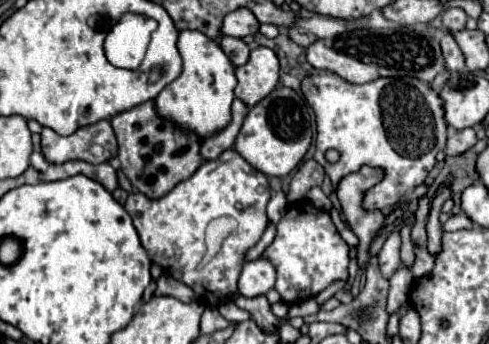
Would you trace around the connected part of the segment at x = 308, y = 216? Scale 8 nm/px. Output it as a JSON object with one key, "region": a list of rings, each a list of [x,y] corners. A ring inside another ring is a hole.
{"region":[[[307,199],[289,205],[287,213],[277,223],[273,243],[259,255],[259,259],[267,259],[275,267],[275,289],[289,305],[319,295],[333,281],[347,281],[351,261],[349,245],[341,239],[329,211],[313,207]]]}

